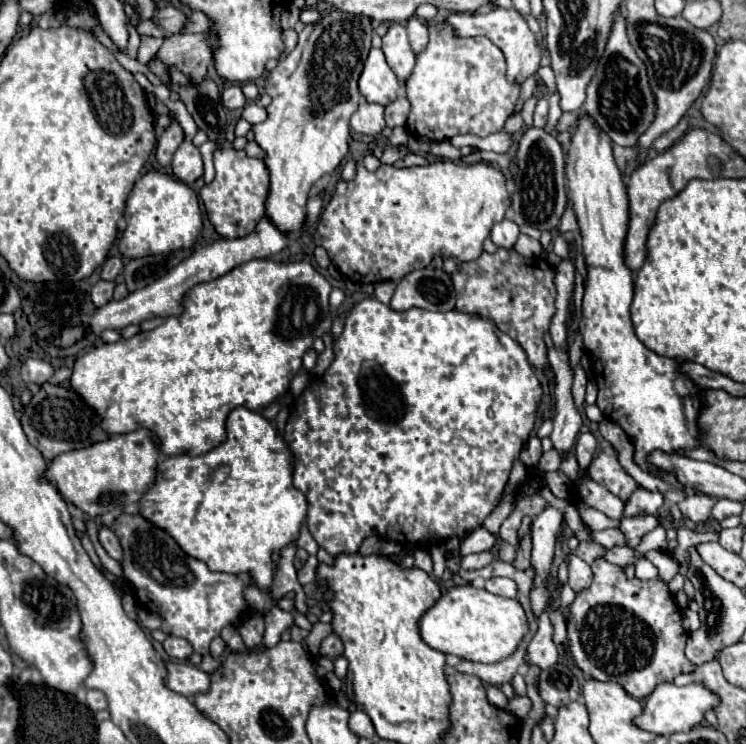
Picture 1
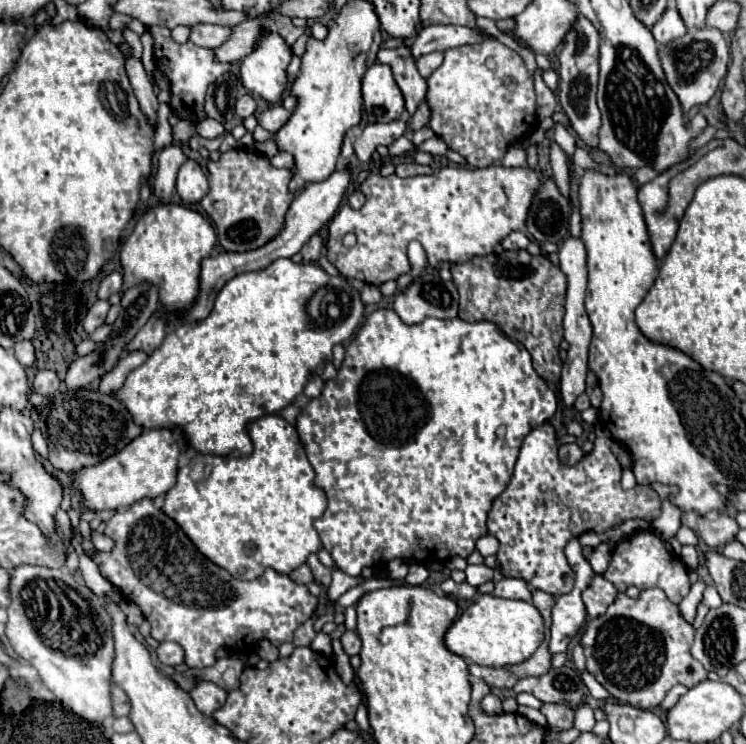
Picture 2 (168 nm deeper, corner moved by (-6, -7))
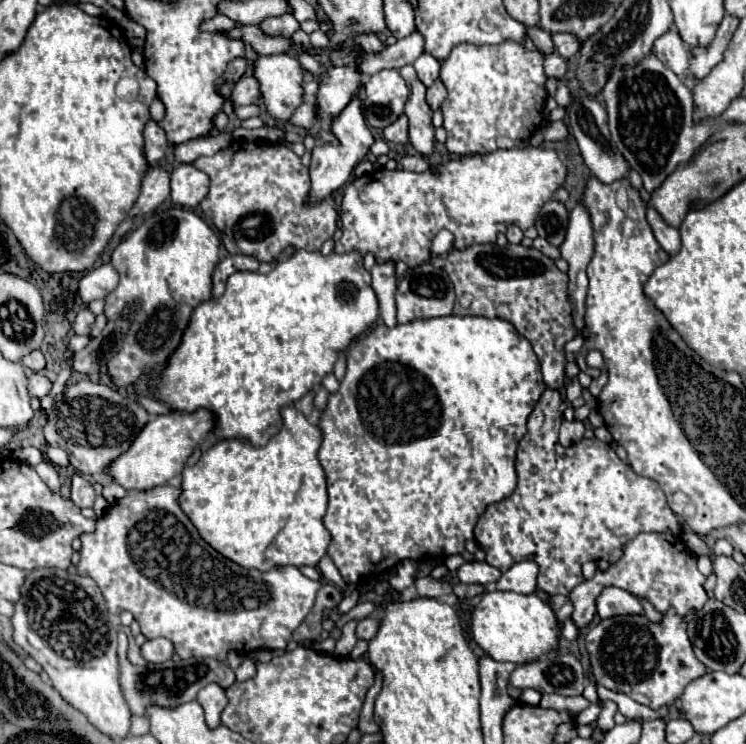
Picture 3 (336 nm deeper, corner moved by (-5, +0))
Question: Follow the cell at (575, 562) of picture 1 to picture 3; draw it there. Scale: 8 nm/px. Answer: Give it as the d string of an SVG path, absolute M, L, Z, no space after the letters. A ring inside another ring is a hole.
M609 586L601 592L597 600L597 612L601 618L613 618L613 616L633 616L633 614L643 614L641 602L615 586Z

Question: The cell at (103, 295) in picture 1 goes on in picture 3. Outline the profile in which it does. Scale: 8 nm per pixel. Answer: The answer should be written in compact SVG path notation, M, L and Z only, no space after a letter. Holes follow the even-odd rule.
M85 308L77 314L77 318L73 322L73 332L75 334L89 334L89 330L93 328L93 322L95 322L95 316Z

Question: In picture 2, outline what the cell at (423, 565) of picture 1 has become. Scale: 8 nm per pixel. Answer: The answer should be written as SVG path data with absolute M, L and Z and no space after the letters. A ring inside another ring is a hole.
M412 563L406 575L406 583L408 585L422 585L428 579L428 569L420 563Z

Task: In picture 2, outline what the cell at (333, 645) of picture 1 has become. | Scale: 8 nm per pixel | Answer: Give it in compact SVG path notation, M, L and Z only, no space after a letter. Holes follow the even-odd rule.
M346 631L342 635L340 643L342 643L342 649L344 649L346 655L358 655L358 651L362 647L362 643L360 643L360 639L358 639L358 635L354 631Z

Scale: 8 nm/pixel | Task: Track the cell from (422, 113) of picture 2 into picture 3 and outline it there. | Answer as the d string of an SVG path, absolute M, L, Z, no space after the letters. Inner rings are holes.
M437 78L437 80L427 88L427 102L429 102L429 106L431 106L433 110L437 110L437 108L441 106L441 102L445 100L445 96L447 96L447 88L445 88L445 84Z

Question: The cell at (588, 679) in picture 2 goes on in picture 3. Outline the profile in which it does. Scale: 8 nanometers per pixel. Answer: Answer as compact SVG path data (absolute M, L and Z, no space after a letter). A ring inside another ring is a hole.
M597 686L597 692L599 692L599 698L601 700L613 700L613 702L617 702L619 712L627 719L664 719L669 713L666 706L662 706L659 710L652 710L648 706L635 702L625 694L611 692L611 690L603 688L603 686Z

